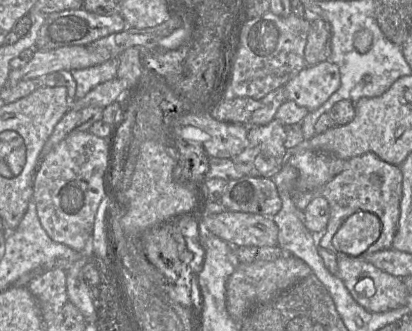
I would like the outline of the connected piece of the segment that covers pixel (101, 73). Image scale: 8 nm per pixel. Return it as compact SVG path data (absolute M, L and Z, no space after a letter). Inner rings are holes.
M113 57L100 65L71 70L70 72L76 81L75 98L81 99L97 85L117 78L118 67L119 59Z

